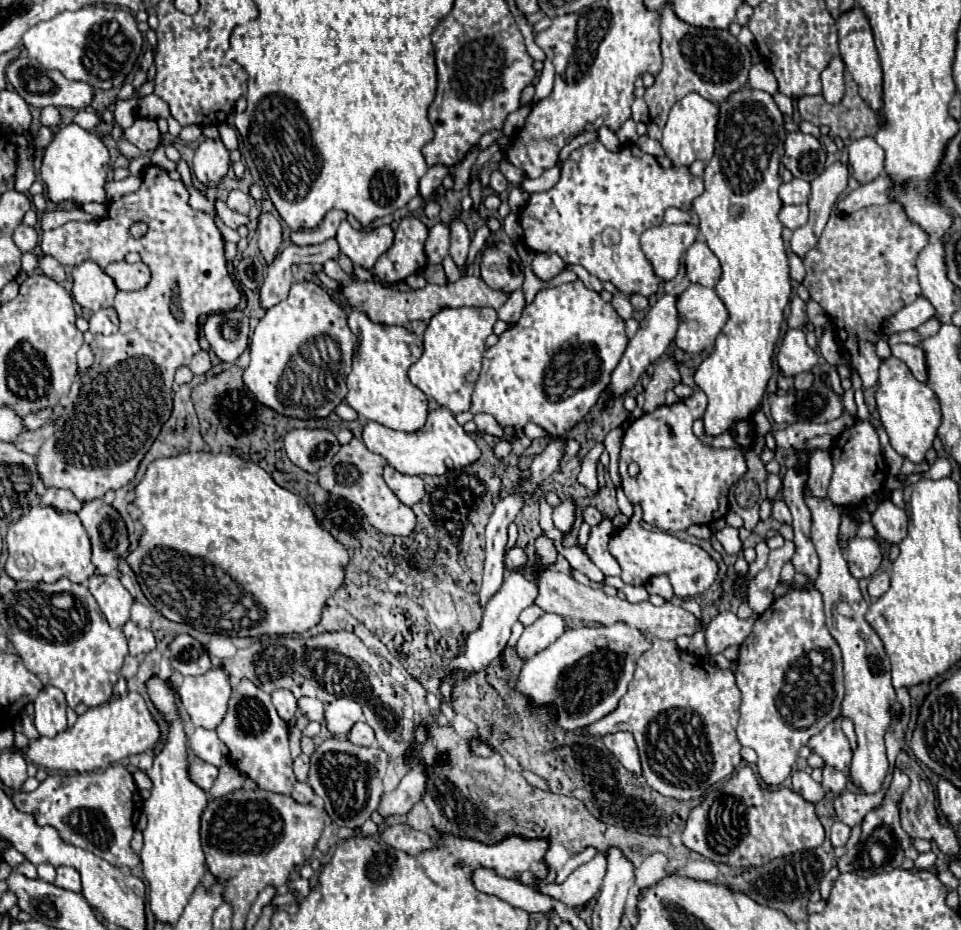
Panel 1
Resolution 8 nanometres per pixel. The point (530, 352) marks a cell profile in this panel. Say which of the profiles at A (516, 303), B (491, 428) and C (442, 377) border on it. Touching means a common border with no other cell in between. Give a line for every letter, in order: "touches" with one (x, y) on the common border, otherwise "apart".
A: touches (519, 316)
B: touches (492, 416)
C: touches (477, 379)

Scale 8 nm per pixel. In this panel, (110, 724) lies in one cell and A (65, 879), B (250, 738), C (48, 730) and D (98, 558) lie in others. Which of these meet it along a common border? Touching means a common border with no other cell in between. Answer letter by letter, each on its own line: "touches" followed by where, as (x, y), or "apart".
A: apart
B: apart
C: touches (54, 735)
D: apart

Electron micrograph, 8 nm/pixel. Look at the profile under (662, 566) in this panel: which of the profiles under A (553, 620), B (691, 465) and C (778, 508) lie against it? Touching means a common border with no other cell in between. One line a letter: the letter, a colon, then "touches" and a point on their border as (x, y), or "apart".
A: apart
B: touches (652, 527)
C: apart

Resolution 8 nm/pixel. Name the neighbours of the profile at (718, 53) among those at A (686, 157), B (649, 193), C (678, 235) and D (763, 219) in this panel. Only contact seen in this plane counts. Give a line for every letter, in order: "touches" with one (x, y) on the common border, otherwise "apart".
A: touches (683, 97)
B: apart
C: apart
D: touches (733, 91)

